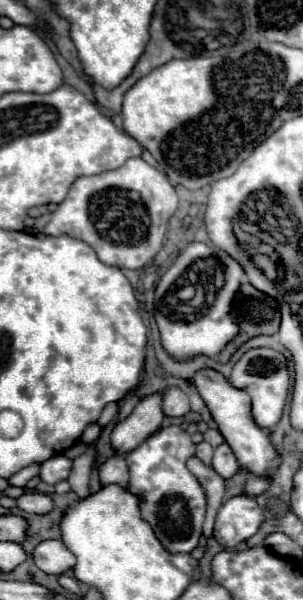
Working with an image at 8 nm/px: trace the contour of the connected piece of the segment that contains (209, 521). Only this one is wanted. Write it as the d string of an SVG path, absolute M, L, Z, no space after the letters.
M191 456L187 460L187 468L199 480L201 488L205 490L205 496L207 496L207 516L205 516L205 524L203 524L203 534L211 536L213 534L213 522L215 522L217 510L221 508L221 498L223 498L223 492L225 492L223 478L219 474L215 474L213 468L203 466L195 456Z

